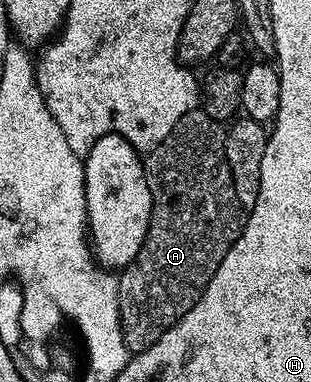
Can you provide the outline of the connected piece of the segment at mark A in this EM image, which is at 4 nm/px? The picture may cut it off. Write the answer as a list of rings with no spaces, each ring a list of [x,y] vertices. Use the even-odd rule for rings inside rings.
[[[196,108],[188,112],[185,116],[181,116],[181,120],[177,120],[177,124],[173,128],[173,132],[169,132],[169,136],[165,136],[165,140],[161,140],[161,144],[157,144],[142,159],[143,175],[147,178],[147,187],[151,193],[151,219],[149,220],[149,228],[145,240],[141,244],[141,248],[137,252],[137,256],[128,266],[122,267],[121,273],[118,275],[119,280],[119,331],[123,333],[123,343],[127,345],[128,351],[138,352],[152,346],[162,334],[171,327],[174,322],[181,316],[185,316],[185,312],[189,312],[189,308],[193,308],[193,304],[203,294],[203,289],[207,287],[207,281],[213,276],[213,272],[217,268],[217,264],[221,264],[221,260],[225,256],[225,252],[229,252],[229,248],[239,237],[241,229],[241,207],[235,196],[235,188],[231,181],[231,173],[226,162],[223,161],[223,151],[221,149],[220,139],[215,139],[216,123],[212,122],[208,114],[204,114],[202,109]]]

